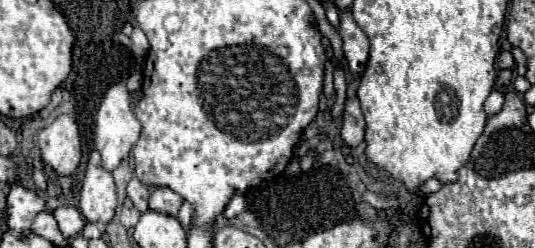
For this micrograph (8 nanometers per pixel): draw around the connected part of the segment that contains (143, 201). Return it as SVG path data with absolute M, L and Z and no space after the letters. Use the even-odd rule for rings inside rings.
M132 178L128 182L126 190L128 190L128 198L134 202L134 208L140 212L146 212L148 210L148 198L150 198L148 186L144 186L138 178Z

